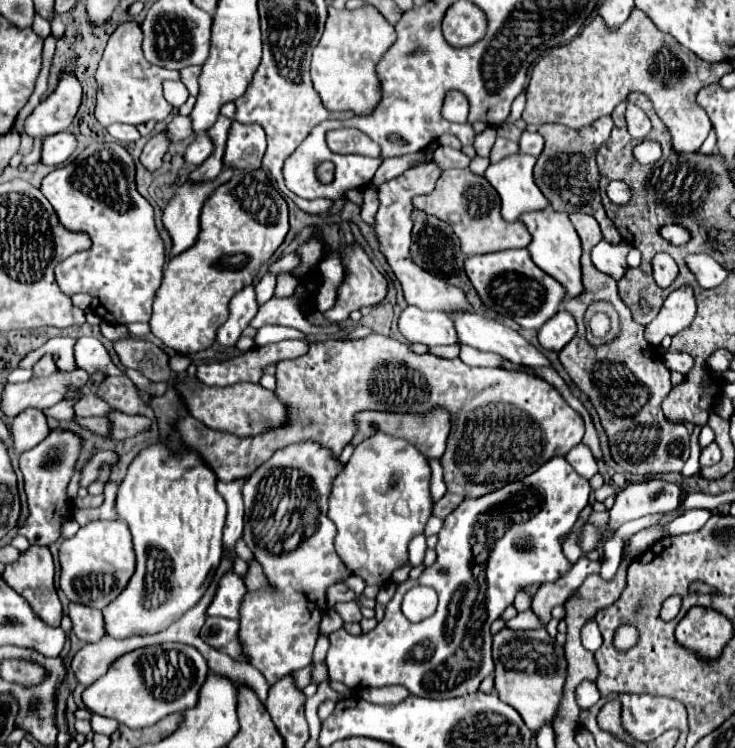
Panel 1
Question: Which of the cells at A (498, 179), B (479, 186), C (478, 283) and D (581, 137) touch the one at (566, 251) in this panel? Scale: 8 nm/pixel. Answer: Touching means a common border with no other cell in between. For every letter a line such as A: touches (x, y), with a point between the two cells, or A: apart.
A: touches (533, 210)
B: touches (527, 232)
C: touches (546, 271)
D: touches (559, 211)

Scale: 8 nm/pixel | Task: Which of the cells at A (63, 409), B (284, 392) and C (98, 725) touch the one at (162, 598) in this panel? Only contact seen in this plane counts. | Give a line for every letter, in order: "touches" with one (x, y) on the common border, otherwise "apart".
A: apart
B: touches (203, 458)
C: apart

